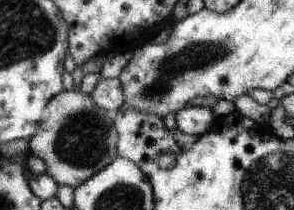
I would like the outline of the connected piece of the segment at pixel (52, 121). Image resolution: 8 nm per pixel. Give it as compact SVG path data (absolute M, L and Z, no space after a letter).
M80 89L63 91L49 103L45 121L33 138L28 140L29 153L45 163L45 173L59 185L81 186L118 158L118 132L115 131L116 111L105 111Z

